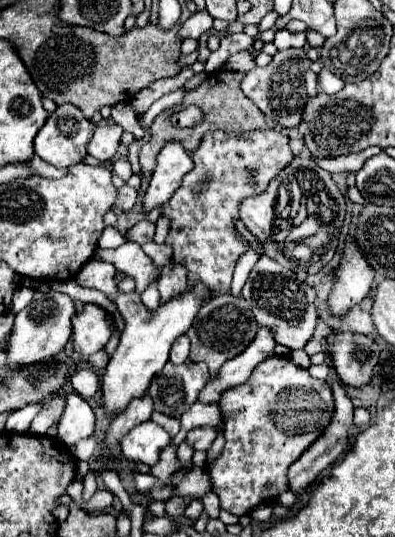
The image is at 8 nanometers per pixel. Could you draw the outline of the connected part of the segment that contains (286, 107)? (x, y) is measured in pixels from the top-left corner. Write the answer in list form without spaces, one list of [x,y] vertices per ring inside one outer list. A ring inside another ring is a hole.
[[[287,48],[279,50],[273,56],[273,66],[265,68],[253,68],[245,74],[241,82],[241,90],[253,100],[253,104],[273,122],[279,122],[283,128],[295,128],[301,122],[305,104],[307,104],[307,92],[305,92],[305,72],[311,66],[311,60],[307,58],[305,48]]]

